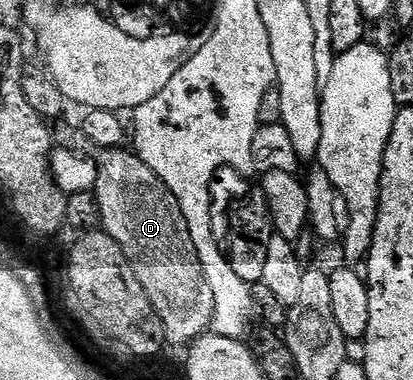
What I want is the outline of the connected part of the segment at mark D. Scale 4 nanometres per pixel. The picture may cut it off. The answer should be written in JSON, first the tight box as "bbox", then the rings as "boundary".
{"bbox":[93,149,213,344],"boundary":[[[107,149],[102,155],[104,163],[98,164],[99,172],[93,188],[102,230],[112,235],[117,245],[121,245],[137,281],[141,281],[141,289],[145,289],[153,309],[157,309],[157,317],[161,317],[167,343],[190,344],[210,328],[213,292],[209,289],[209,281],[205,281],[197,249],[189,237],[189,227],[185,225],[185,217],[181,213],[181,205],[170,189],[159,180],[157,173],[142,163],[138,155],[127,149]]]}

